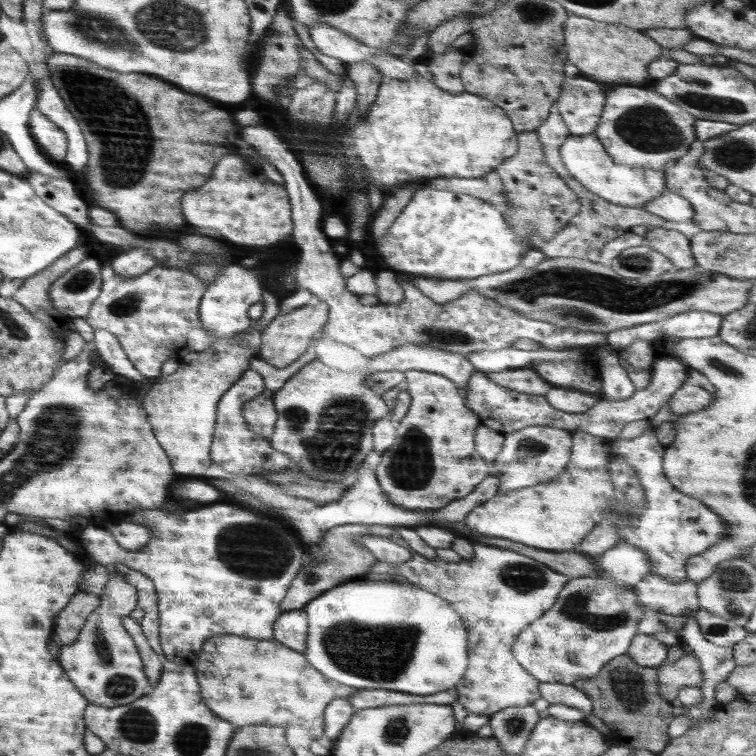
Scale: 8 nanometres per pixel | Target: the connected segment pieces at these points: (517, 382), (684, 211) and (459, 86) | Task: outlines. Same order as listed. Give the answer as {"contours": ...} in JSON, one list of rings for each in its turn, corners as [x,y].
{"contours":[[[[512,368],[512,370],[502,370],[502,372],[490,372],[487,374],[487,378],[510,390],[543,397],[550,388],[550,384],[544,382],[532,368],[530,370],[528,368]]],[[[662,192],[658,198],[652,198],[643,206],[647,212],[674,222],[690,221],[694,216],[693,206],[675,192]]],[[[447,48],[444,54],[433,56],[424,66],[423,71],[431,81],[448,94],[460,94],[465,86],[459,74],[462,68],[462,48]]]]}

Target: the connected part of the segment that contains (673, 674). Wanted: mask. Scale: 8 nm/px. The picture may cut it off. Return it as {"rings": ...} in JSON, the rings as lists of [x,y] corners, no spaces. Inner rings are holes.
{"rings":[[[687,653],[676,661],[664,661],[657,667],[662,700],[671,703],[684,687],[698,688],[704,681],[698,658]]]}

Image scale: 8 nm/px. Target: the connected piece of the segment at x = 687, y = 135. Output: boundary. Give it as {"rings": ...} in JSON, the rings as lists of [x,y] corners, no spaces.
{"rings":[[[608,84],[604,110],[594,134],[617,163],[659,170],[688,153],[697,139],[694,121],[696,118],[691,114],[646,86]]]}

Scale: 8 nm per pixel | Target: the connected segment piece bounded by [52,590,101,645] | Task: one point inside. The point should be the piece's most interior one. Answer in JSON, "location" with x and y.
{"location":[70,622]}

